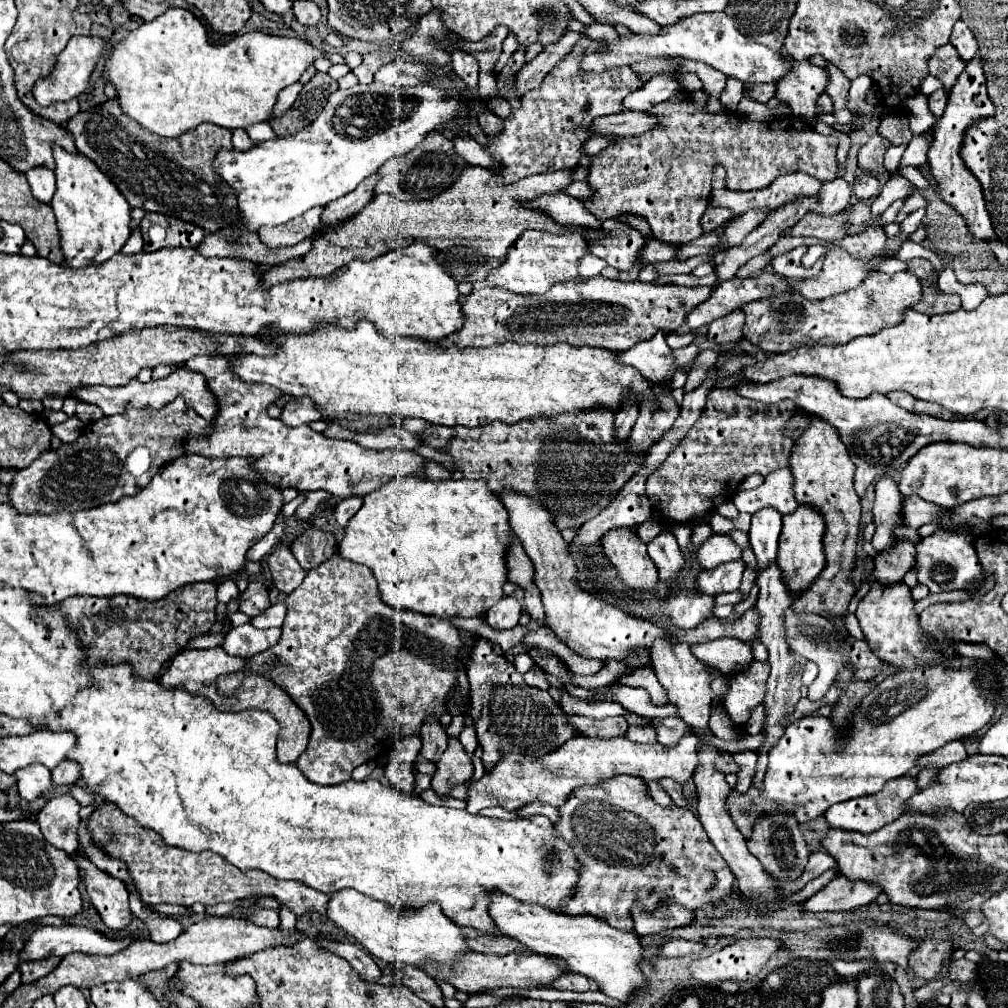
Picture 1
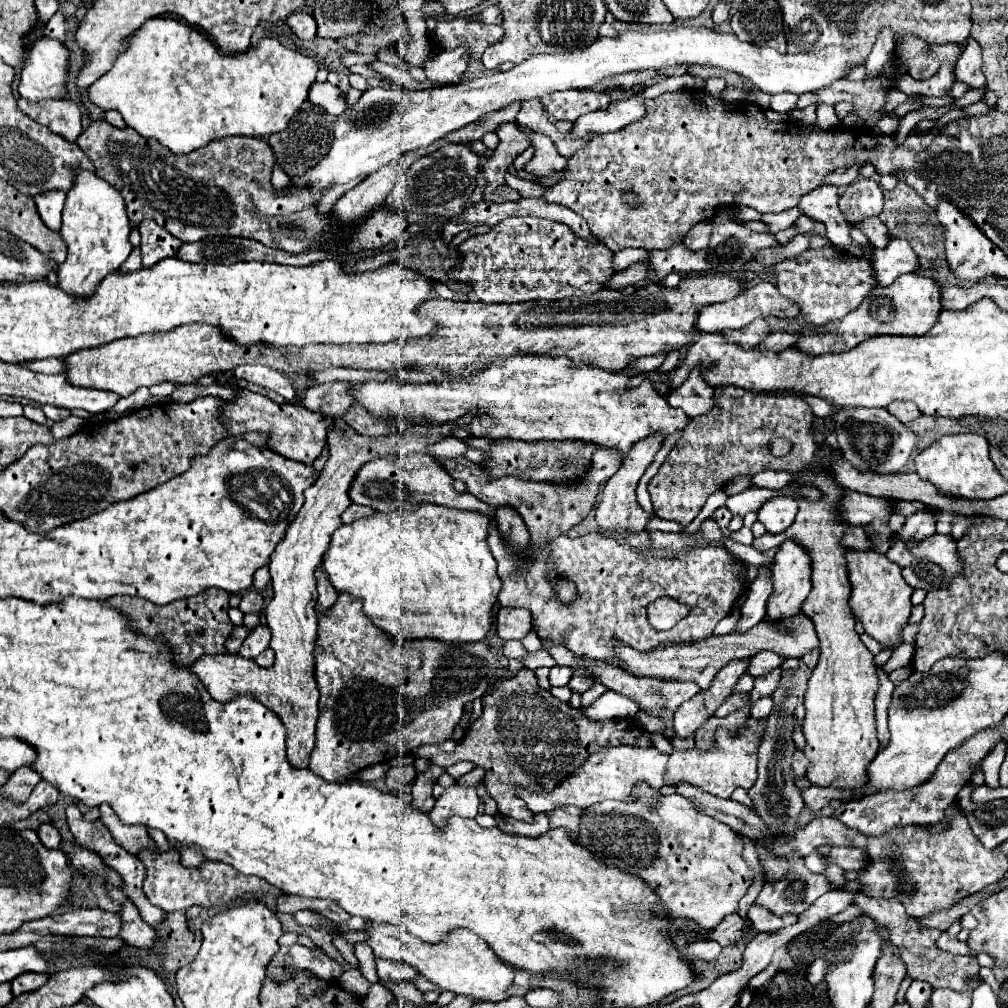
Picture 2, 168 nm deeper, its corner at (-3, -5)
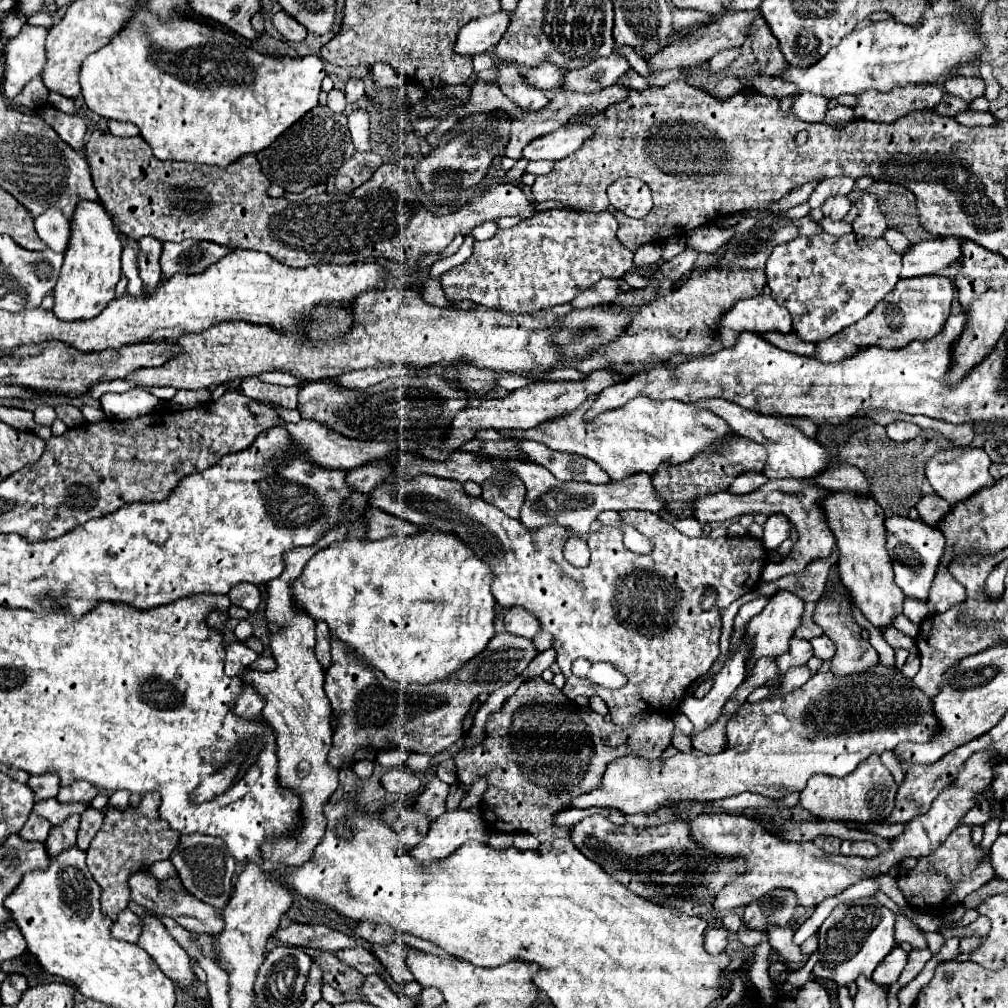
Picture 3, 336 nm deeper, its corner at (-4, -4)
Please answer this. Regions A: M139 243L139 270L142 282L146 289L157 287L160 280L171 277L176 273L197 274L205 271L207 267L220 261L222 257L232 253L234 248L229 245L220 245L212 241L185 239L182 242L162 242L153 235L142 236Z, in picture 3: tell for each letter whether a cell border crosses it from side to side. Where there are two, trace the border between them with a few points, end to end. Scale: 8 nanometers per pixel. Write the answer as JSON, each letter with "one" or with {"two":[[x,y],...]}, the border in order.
{"A":{"two":[[163,242],[160,256],[160,268],[163,277]]}}

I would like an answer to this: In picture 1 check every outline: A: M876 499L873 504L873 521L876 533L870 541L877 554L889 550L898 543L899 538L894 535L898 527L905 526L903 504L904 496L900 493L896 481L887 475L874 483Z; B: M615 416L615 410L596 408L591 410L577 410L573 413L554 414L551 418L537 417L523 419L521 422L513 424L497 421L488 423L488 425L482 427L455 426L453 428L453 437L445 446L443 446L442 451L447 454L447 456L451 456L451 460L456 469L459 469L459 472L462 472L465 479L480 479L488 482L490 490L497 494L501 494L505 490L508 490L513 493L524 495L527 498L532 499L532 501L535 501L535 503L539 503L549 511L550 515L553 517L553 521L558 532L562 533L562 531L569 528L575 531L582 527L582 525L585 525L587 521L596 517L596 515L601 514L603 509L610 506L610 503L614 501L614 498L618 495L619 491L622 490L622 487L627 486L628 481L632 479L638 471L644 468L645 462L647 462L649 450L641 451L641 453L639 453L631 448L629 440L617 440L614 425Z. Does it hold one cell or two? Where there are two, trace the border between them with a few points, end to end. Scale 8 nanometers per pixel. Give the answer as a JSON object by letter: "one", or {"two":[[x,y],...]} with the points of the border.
{"A":"one","B":"one"}

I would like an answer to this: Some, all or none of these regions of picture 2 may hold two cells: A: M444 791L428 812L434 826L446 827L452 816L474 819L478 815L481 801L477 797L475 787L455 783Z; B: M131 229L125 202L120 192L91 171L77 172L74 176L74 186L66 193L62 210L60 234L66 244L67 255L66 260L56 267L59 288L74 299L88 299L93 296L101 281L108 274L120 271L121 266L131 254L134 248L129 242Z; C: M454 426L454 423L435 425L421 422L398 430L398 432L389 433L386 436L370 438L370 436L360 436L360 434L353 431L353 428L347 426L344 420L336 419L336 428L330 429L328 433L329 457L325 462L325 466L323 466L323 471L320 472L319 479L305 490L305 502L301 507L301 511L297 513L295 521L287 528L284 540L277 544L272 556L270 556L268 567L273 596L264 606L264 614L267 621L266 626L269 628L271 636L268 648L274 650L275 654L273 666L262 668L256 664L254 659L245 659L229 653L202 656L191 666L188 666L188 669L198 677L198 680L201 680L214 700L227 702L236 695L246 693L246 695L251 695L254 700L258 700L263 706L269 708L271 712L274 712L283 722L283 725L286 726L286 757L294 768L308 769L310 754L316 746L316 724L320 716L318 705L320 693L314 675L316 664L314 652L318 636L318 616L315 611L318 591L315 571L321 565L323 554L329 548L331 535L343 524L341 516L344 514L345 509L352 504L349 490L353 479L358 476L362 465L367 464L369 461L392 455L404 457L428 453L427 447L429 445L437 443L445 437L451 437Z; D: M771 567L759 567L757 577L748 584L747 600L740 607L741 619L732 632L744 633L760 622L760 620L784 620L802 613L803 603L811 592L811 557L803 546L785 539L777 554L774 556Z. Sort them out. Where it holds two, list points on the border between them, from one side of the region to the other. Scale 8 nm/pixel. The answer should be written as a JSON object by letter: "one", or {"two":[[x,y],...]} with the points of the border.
{"A":"one","B":"one","C":"one","D":{"two":[[770,567],[771,591],[766,599],[764,618]]}}

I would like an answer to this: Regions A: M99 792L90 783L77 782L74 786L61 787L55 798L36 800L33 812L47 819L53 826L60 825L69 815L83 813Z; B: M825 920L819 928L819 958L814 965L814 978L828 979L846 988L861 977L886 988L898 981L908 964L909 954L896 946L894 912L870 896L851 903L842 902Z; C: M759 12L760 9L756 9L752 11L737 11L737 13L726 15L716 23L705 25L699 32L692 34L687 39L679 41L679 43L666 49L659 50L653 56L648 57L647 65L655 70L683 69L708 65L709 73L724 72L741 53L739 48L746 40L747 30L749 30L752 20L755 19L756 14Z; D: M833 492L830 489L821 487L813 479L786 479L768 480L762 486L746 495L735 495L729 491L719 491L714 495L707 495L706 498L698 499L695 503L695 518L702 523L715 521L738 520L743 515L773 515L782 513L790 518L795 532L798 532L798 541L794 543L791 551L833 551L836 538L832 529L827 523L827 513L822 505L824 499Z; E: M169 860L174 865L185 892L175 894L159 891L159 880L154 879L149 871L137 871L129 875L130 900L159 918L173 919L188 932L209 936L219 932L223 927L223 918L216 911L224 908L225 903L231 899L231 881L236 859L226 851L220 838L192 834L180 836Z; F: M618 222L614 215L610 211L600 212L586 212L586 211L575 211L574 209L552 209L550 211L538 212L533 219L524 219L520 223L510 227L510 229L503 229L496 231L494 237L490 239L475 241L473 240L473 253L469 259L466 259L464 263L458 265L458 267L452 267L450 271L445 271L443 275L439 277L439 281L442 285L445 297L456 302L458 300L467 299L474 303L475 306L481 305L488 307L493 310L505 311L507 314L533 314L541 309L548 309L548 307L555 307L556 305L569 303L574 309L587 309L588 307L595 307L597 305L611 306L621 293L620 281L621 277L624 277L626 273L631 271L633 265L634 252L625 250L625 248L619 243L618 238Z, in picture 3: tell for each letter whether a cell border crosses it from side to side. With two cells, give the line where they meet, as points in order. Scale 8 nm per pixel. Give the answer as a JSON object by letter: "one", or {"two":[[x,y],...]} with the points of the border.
{"A":{"two":[[55,797],[62,803],[82,803],[86,805]]},"B":{"two":[[895,945],[875,966],[871,973],[871,978]]},"C":{"two":[[738,48],[730,47],[720,50],[708,64]]},"D":"one","E":{"two":[[185,892],[189,892],[195,898],[210,904],[216,909]]},"F":{"two":[[620,278],[601,278],[569,303]]}}

